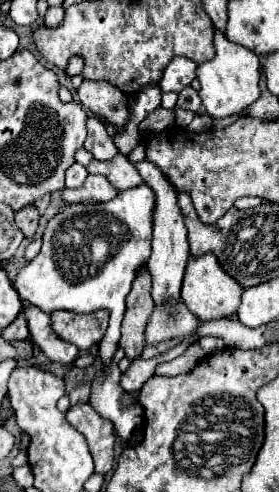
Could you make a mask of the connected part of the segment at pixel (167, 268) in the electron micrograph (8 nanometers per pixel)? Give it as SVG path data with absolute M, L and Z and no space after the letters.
M147 160L137 162L137 170L143 176L143 182L147 186L151 186L157 196L155 214L153 214L153 250L151 250L151 258L147 260L149 272L153 276L151 296L153 296L155 304L165 304L165 302L177 304L177 300L181 300L181 282L183 282L187 260L189 260L187 230L183 224L183 214L177 206L177 192L169 184L169 180L165 180L161 170L157 170L151 162L147 162Z

